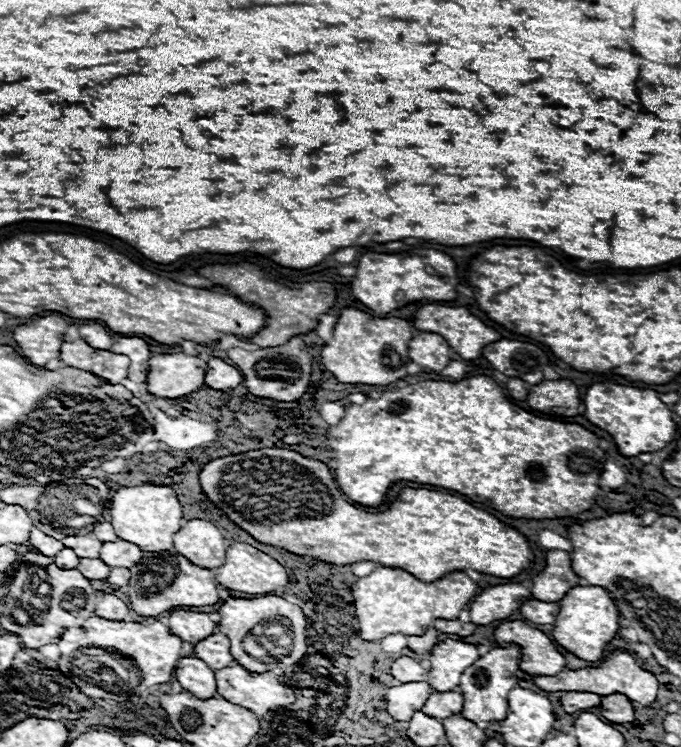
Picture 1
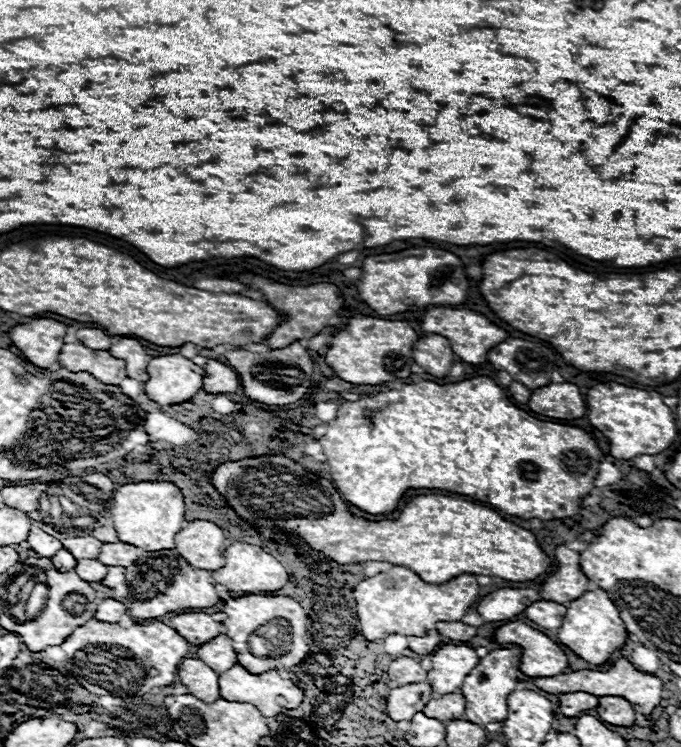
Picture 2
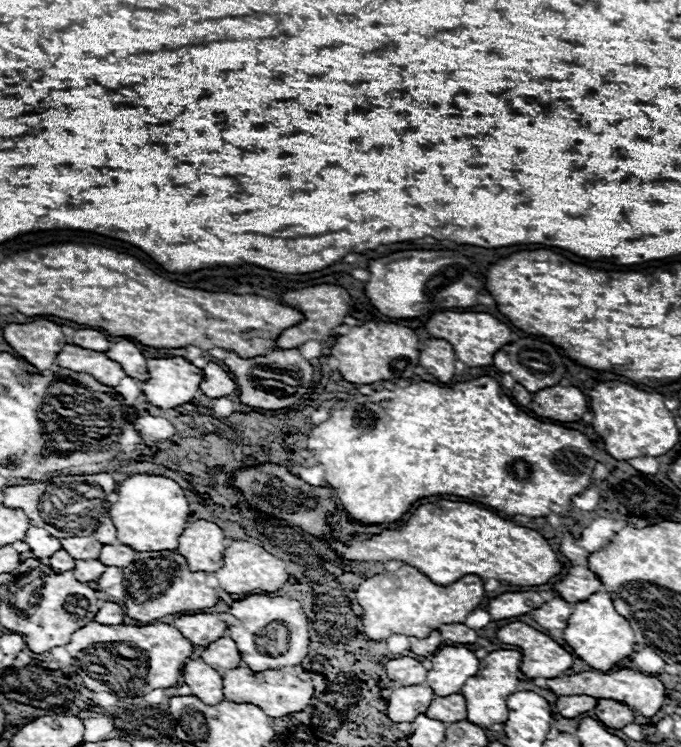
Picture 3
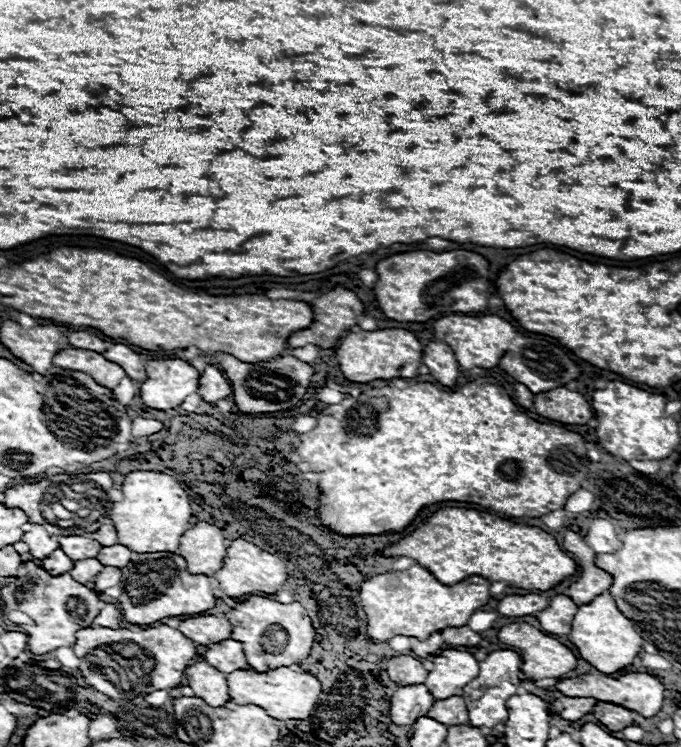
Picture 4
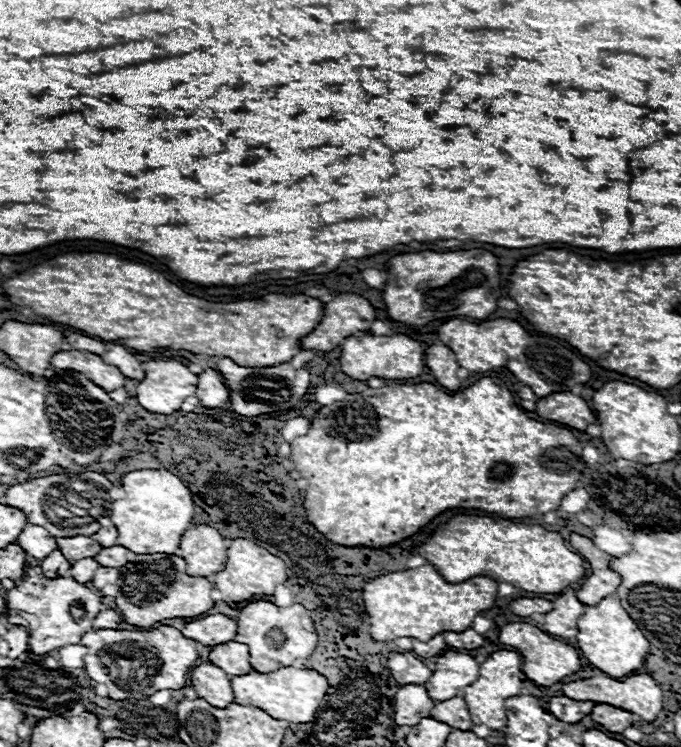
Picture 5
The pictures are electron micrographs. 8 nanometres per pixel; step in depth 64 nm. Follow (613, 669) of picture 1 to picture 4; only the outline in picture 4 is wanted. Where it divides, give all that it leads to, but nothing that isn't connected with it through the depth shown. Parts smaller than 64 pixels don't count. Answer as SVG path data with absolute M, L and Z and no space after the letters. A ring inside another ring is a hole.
M584 674L578 678L566 678L556 682L556 690L570 698L594 698L598 702L612 702L624 708L630 708L638 712L644 718L652 718L660 712L662 702L664 702L664 686L650 674L622 674L622 676L608 676L608 674Z

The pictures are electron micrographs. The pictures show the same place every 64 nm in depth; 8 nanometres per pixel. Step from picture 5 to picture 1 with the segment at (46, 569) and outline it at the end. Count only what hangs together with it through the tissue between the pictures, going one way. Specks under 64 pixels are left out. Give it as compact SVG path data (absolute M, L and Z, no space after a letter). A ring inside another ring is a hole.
M64 548L54 556L54 564L58 564L58 568L76 568L78 566L78 556L74 554L74 550Z

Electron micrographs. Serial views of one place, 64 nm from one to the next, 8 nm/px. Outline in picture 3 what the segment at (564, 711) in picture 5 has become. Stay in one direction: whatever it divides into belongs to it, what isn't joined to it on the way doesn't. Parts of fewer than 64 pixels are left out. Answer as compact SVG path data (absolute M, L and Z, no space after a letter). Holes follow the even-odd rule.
M558 696L556 700L556 710L564 718L576 718L596 706L596 698L592 696Z

